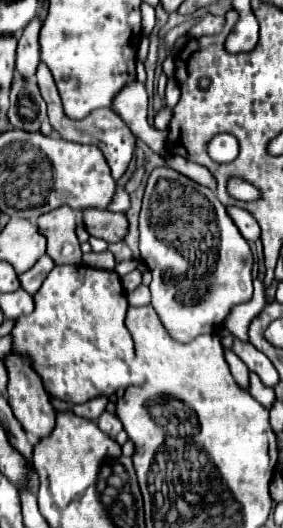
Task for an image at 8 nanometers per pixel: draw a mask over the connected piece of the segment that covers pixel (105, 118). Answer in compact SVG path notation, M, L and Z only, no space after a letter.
M39 63L37 67L37 85L41 89L41 95L47 104L47 111L49 111L49 121L53 125L53 129L65 139L65 141L73 141L73 143L87 143L87 145L97 145L101 149L101 153L105 155L107 159L107 165L111 167L111 175L113 179L119 179L125 169L127 169L127 163L131 161L133 157L133 151L135 151L135 139L133 139L133 133L131 129L121 121L121 117L117 117L117 113L113 113L113 109L105 107L105 109L95 109L93 113L89 113L89 117L81 119L81 121L75 121L75 119L69 119L63 111L63 105L61 105L61 97L59 97L59 91L55 87L55 81L53 81L53 75L51 71L47 69L45 63Z

